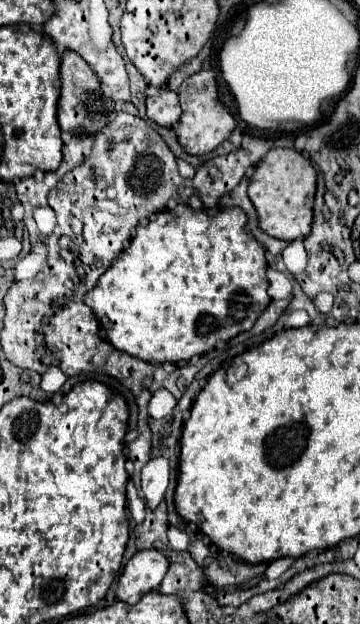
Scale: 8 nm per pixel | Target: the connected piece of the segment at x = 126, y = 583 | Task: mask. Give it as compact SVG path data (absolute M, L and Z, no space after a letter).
M140 550L124 566L116 598L126 604L136 604L144 594L156 590L168 570L168 560L158 550Z

